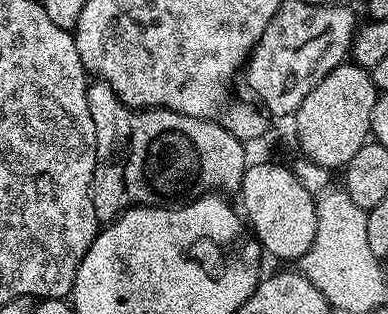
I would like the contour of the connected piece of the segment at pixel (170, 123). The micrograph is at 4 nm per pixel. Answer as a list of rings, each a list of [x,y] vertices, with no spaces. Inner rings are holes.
[[[99,80],[89,85],[88,103],[96,137],[92,203],[97,223],[113,222],[131,206],[183,204],[194,198],[202,198],[209,192],[239,191],[250,158],[244,155],[245,143],[235,138],[219,121],[186,116],[173,110],[134,110],[121,100],[110,84]]]

